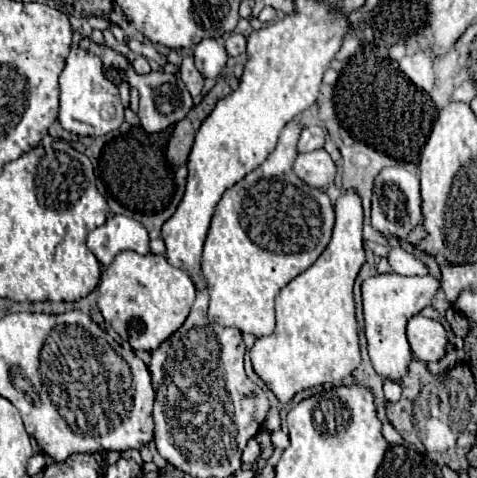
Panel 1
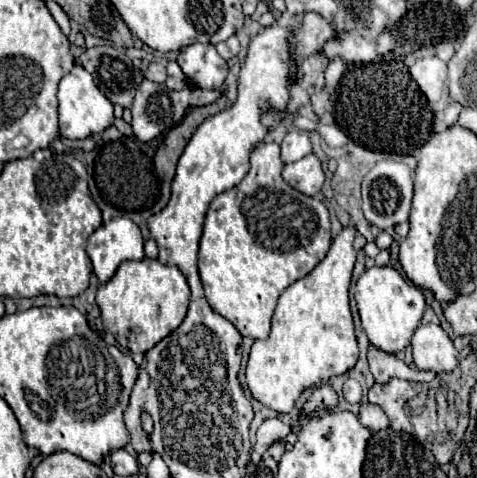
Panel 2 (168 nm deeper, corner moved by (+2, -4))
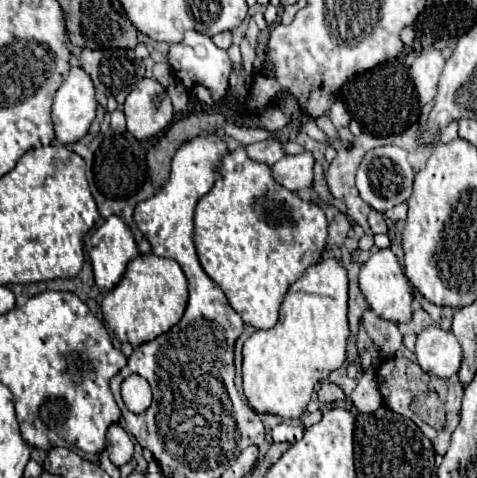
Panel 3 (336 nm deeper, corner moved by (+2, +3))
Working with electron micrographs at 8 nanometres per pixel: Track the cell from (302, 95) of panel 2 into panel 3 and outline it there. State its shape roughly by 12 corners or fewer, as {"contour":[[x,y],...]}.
{"contour":[[145,77],[125,101],[135,139],[161,133],[173,121],[165,87]]}

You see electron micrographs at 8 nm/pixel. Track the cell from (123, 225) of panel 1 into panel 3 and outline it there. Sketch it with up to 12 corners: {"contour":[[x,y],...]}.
{"contour":[[107,217],[85,239],[103,291],[139,255],[131,229]]}

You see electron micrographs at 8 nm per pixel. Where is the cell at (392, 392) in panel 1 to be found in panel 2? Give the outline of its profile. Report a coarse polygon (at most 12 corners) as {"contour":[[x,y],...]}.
{"contour":[[369,344],[369,368],[379,384],[389,378],[428,383],[431,371],[411,370],[397,354]]}

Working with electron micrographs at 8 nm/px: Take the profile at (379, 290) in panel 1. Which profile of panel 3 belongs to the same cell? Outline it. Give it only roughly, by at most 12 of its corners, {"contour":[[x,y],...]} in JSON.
{"contour":[[379,249],[359,273],[367,307],[409,323],[413,295],[391,249]]}

